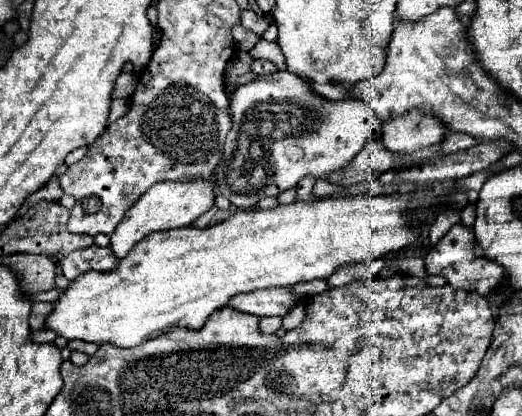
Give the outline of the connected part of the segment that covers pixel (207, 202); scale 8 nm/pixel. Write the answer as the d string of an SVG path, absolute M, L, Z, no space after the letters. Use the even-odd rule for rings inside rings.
M194 179L194 181L162 181L154 185L150 191L146 191L134 207L128 209L126 217L122 219L122 225L110 235L110 249L118 259L124 259L138 241L142 241L146 235L154 231L168 231L168 229L180 229L188 227L194 219L198 219L202 213L206 213L214 205L216 181L214 179Z

